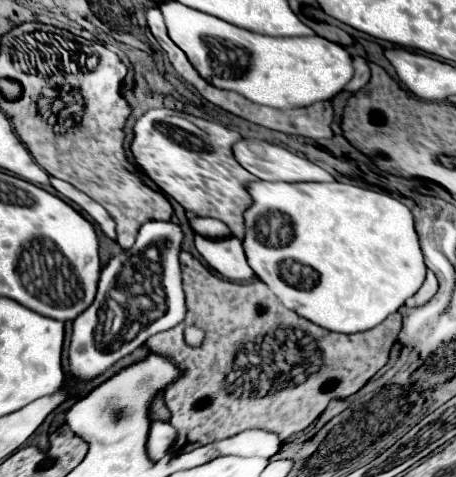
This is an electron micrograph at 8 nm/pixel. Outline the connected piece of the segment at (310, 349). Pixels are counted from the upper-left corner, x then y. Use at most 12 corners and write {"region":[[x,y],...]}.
{"region":[[187,252],[175,450],[251,428],[279,440],[385,366],[401,314],[335,334]]}

